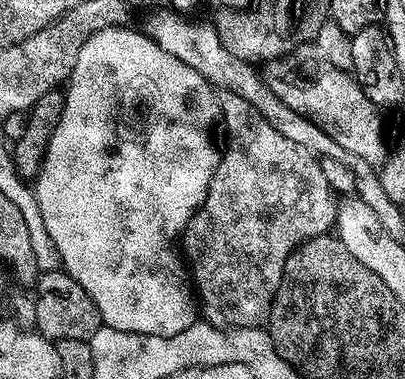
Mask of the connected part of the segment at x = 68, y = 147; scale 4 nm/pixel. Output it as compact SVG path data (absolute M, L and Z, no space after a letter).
M131 26L106 28L85 41L65 88L67 101L61 114L61 122L57 122L53 130L43 165L39 167L38 176L34 177L33 189L41 208L41 218L45 220L53 245L60 252L62 271L68 272L85 290L85 294L93 298L100 321L108 328L126 332L146 336L172 336L189 330L197 320L197 300L189 283L188 269L177 251L177 241L182 237L187 223L195 217L196 210L205 202L209 182L213 182L213 174L219 165L221 152L218 147L215 149L215 144L211 141L211 127L217 124L221 113L219 98L211 83L197 70L166 53L157 42L151 40L150 35L142 34L134 32Z

